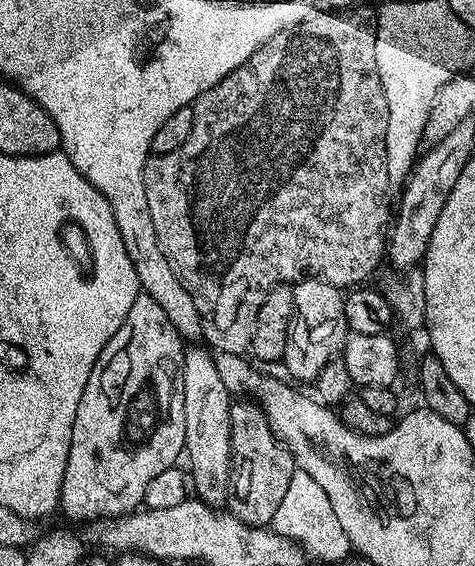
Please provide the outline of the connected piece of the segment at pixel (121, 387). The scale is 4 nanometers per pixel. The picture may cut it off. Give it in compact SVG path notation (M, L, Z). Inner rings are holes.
M140 293L136 301L132 301L132 309L128 309L128 317L124 317L124 325L116 329L112 341L104 345L92 373L88 377L88 385L84 385L84 397L76 409L76 421L72 425L72 441L68 449L68 465L64 469L64 481L62 482L62 498L60 500L61 510L66 510L66 515L70 519L94 519L93 521L105 521L107 519L118 519L122 515L131 514L143 506L148 481L152 477L160 477L164 469L175 466L183 458L185 447L184 429L184 401L182 400L182 388L180 386L180 368L182 366L182 356L184 350L184 340L179 335L172 321L168 321L168 313L152 301L152 297L145 293Z

